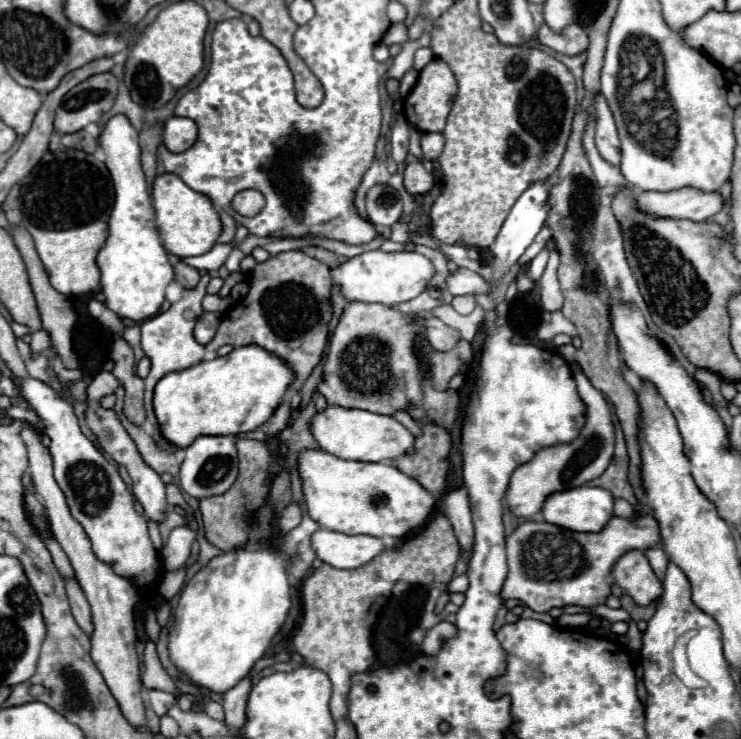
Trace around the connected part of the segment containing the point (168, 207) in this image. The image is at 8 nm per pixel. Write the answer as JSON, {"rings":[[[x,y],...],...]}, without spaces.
{"rings":[[[163,173],[155,179],[153,205],[155,205],[155,215],[157,215],[157,229],[161,233],[163,245],[169,251],[169,255],[175,255],[181,259],[203,255],[217,243],[217,237],[223,229],[217,209],[213,207],[207,195],[193,191],[177,175]]]}

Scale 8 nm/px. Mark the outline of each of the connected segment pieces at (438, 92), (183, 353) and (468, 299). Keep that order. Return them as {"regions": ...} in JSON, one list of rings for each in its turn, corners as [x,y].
{"regions":[[[[433,59],[419,71],[419,79],[415,87],[403,99],[403,115],[421,133],[441,133],[445,129],[445,121],[451,111],[451,103],[455,95],[457,95],[457,81],[455,81],[453,71],[449,69],[445,61]]],[[[205,273],[201,277],[201,281],[197,283],[195,289],[185,289],[185,295],[181,301],[173,303],[165,313],[159,313],[147,321],[143,321],[141,325],[141,345],[143,345],[143,351],[147,353],[147,357],[151,359],[151,371],[149,371],[149,377],[145,379],[145,411],[147,411],[147,427],[157,427],[157,419],[153,415],[153,407],[151,407],[151,397],[153,397],[153,387],[155,383],[171,373],[171,371],[181,371],[181,369],[187,369],[199,361],[203,361],[203,355],[205,355],[205,345],[197,343],[195,337],[193,337],[193,327],[195,327],[195,321],[197,317],[201,317],[203,313],[203,307],[201,307],[201,301],[205,297],[205,287],[207,287],[207,293],[215,295],[219,293],[219,289],[223,287],[223,279],[221,277],[213,277],[209,281],[209,273]]],[[[473,295],[453,297],[451,307],[453,307],[455,311],[473,311],[473,309],[475,309],[475,297],[473,297]]]]}

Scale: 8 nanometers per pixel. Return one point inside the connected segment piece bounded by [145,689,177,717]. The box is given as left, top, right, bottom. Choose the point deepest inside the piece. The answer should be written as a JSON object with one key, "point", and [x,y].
{"point":[159,701]}

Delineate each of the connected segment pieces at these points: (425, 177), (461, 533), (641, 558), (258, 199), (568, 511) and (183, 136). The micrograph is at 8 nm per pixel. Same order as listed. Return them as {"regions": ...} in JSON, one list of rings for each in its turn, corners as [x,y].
{"regions":[[[[421,163],[407,165],[403,177],[405,177],[405,187],[407,187],[409,193],[423,195],[423,193],[427,193],[433,187],[433,177],[423,169]]],[[[463,487],[451,489],[441,497],[441,503],[445,507],[447,517],[451,519],[451,525],[461,543],[461,549],[473,547],[473,521],[471,521],[469,503],[467,503],[467,491]]],[[[631,549],[623,553],[611,569],[613,583],[629,593],[639,605],[649,605],[663,593],[661,581],[651,571],[651,565],[643,551]]],[[[241,191],[233,199],[233,209],[239,215],[257,215],[263,209],[263,195],[259,191]]],[[[581,485],[575,489],[567,489],[567,491],[555,491],[551,493],[545,503],[543,503],[543,519],[547,523],[565,527],[569,531],[583,531],[583,533],[591,533],[591,531],[601,531],[607,525],[607,519],[611,519],[613,515],[613,495],[603,489],[603,487],[589,487],[589,485]]],[[[171,117],[165,121],[163,143],[169,151],[181,153],[187,151],[197,139],[197,123],[187,117]]]]}

